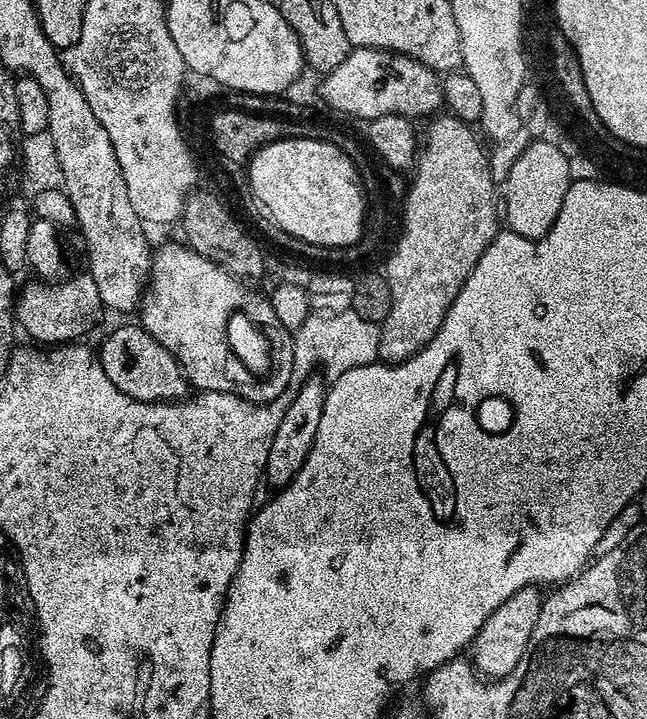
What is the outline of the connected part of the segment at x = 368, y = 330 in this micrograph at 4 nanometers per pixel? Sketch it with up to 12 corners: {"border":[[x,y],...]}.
{"border":[[351,310],[308,315],[293,373],[335,378],[377,363],[380,325]]}

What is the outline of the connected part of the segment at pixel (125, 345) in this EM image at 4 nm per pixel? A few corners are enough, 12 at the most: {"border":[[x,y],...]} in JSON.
{"border":[[139,323],[114,329],[98,363],[133,400],[179,402],[179,362]]}

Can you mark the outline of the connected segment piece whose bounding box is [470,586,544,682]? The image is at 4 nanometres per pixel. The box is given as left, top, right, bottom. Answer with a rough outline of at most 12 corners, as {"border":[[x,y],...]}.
{"border":[[537,587],[506,598],[470,659],[495,682],[512,673],[538,626]]}

